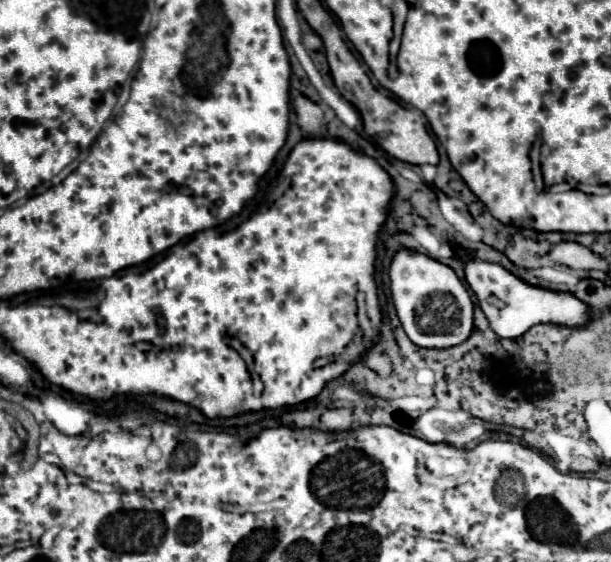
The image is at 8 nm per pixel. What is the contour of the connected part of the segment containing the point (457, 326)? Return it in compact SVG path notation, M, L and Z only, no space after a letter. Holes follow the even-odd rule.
M399 248L389 264L389 282L397 318L413 344L423 348L449 348L467 340L473 330L473 302L467 288L449 266L417 250ZM435 294L439 294L439 308L421 306L427 304L425 300L431 300Z

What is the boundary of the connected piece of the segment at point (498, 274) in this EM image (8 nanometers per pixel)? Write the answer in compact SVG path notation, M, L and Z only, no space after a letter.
M453 246L453 252L463 262L465 280L471 286L471 290L475 292L479 306L485 312L491 328L501 338L517 338L535 324L585 328L593 318L593 308L569 292L553 292L553 290L547 290L541 286L533 286L533 284L517 278L513 272L509 272L501 264L479 260L469 250L463 250L459 246Z

